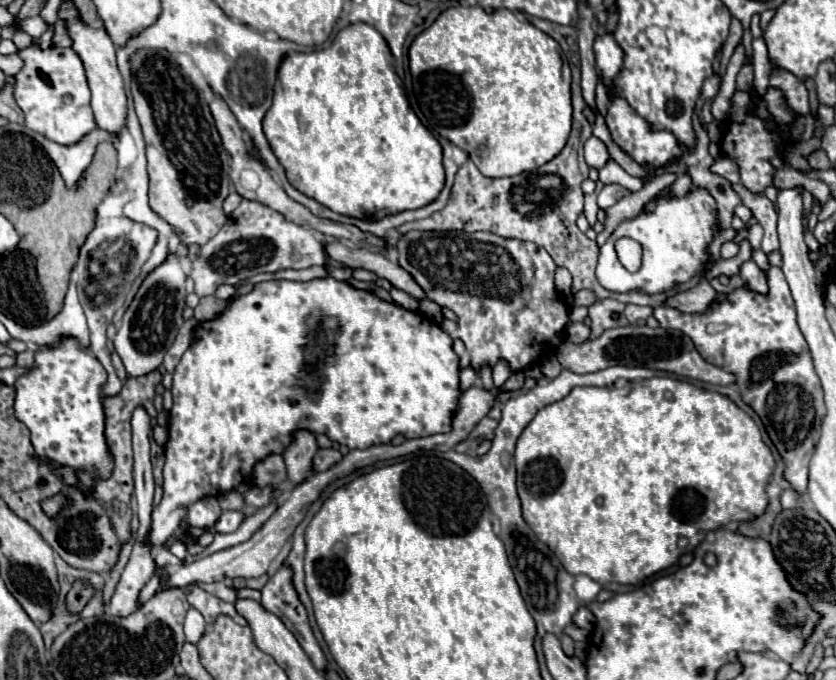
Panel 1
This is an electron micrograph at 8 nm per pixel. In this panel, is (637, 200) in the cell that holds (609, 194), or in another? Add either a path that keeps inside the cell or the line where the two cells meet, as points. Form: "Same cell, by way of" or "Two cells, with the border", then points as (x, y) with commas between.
Two cells, with the border (605, 209), (612, 207), (617, 201), (619, 202), (632, 192)

